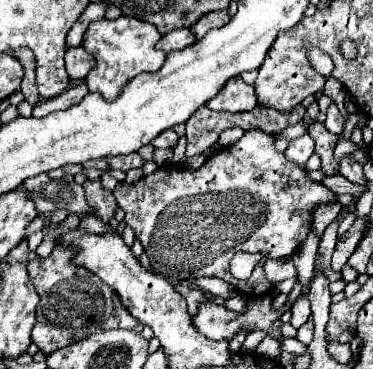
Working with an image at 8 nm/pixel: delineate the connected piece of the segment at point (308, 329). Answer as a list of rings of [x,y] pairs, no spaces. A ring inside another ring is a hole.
[[[307,321],[298,329],[296,338],[303,343],[305,346],[308,346],[313,340],[314,334],[314,324],[312,321]]]

